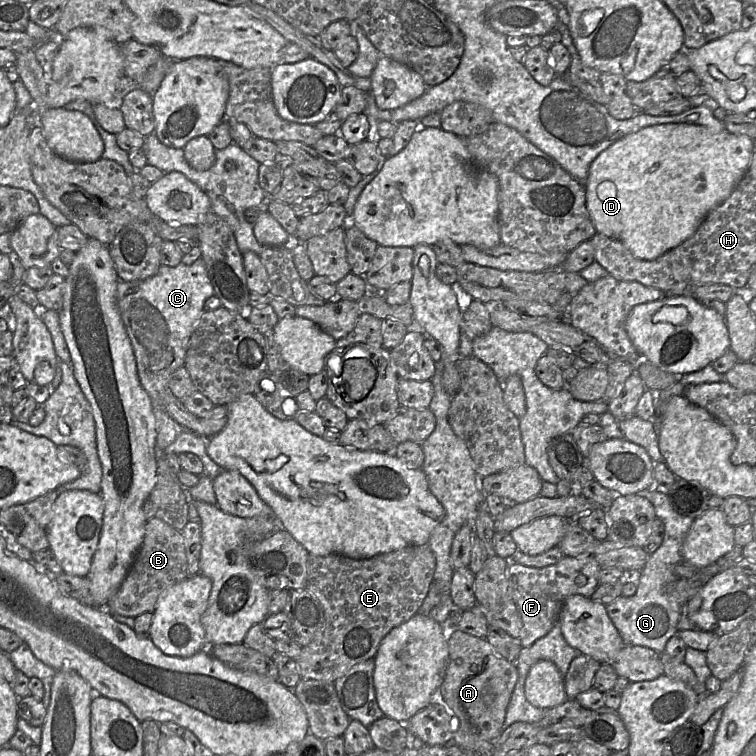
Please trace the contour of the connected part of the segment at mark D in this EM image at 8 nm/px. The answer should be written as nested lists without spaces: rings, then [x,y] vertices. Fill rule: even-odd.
[[[693,124],[650,126],[623,137],[602,151],[591,163],[589,169],[586,182],[586,205],[596,231],[609,238],[621,241],[632,255],[638,259],[650,261],[662,256],[692,237],[707,215],[729,198],[747,173],[754,151],[754,141],[746,135],[731,134],[726,129],[720,133],[712,132],[707,127]]]

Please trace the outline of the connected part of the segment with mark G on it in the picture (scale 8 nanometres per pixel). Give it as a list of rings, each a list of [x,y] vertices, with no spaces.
[[[645,489],[636,494],[652,503],[656,518],[664,523],[663,542],[655,552],[649,555],[641,572],[632,572],[637,584],[636,593],[630,597],[622,595],[617,597],[606,605],[606,610],[626,645],[643,646],[662,654],[665,652],[668,640],[677,635],[677,624],[683,606],[675,600],[668,599],[667,586],[677,579],[673,568],[682,562],[681,547],[694,519],[678,514],[673,509],[668,494],[655,489]]]

